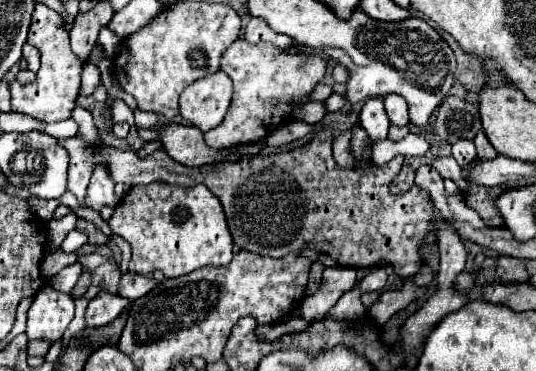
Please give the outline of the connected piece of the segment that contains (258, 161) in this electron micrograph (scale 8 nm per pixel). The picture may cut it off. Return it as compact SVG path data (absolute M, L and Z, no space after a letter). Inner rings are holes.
M323 126L319 132L315 132L313 140L309 140L305 146L297 150L279 152L279 154L255 154L255 156L245 156L239 162L217 162L217 164L207 164L199 168L189 168L175 162L173 158L169 158L165 150L157 150L151 156L141 160L133 150L117 150L107 144L91 146L79 136L59 138L59 144L69 152L67 190L71 190L79 198L81 206L85 206L83 204L85 190L87 190L91 172L97 164L105 164L109 168L111 178L121 178L121 184L125 184L127 188L143 186L151 182L167 182L167 184L181 184L181 186L205 184L221 200L221 206L225 208L229 232L239 250L249 250L261 256L283 258L287 254L299 254L303 248L309 248L313 252L329 254L341 266L367 268L377 262L387 262L393 266L397 276L401 278L415 276L423 264L419 246L427 230L435 228L433 204L427 190L413 186L411 190L393 196L389 192L389 184L399 174L403 166L403 156L395 156L391 162L383 166L377 166L371 162L367 168L341 168L333 158L331 140L333 140L331 126Z

